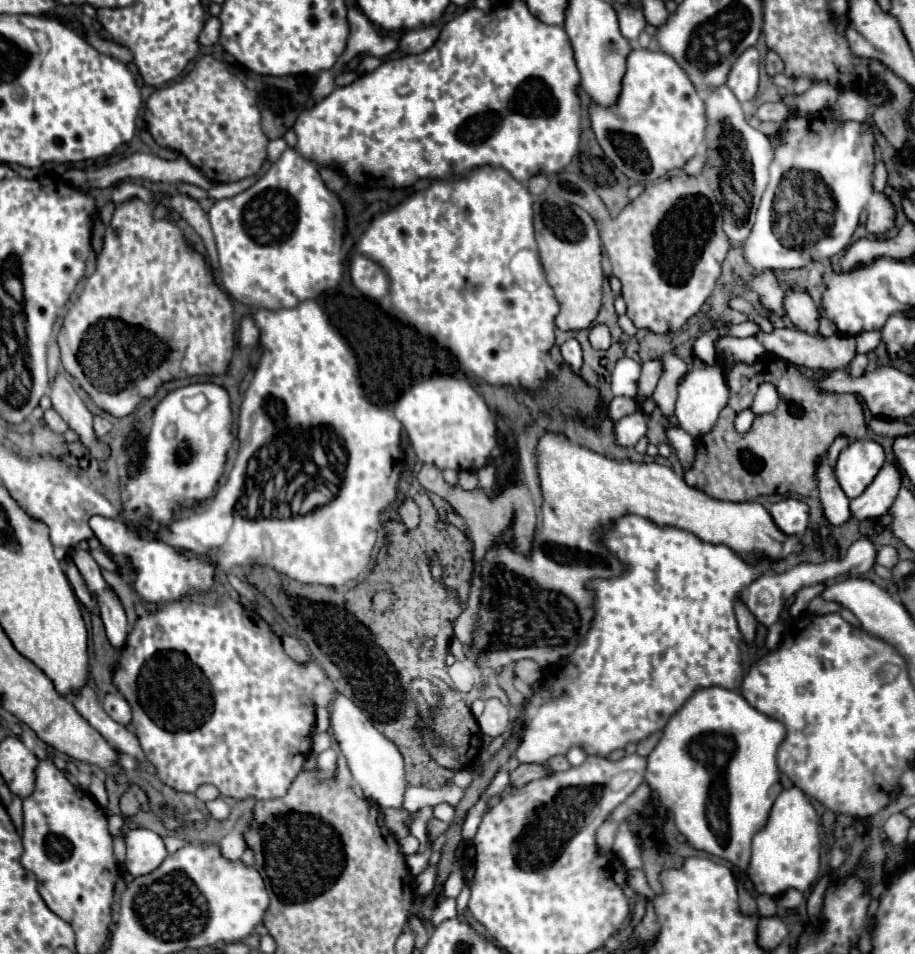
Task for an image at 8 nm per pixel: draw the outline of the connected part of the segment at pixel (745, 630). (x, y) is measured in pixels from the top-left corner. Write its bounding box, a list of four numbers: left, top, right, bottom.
[736,601,756,643]

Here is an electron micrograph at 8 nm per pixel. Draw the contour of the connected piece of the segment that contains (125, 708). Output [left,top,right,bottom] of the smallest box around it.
[102,693,132,725]

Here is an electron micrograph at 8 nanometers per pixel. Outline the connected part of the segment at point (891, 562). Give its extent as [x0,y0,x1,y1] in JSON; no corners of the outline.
[876,545,898,569]

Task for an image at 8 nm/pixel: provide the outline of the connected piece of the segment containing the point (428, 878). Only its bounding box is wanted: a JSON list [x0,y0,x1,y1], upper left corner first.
[416,865,436,895]

